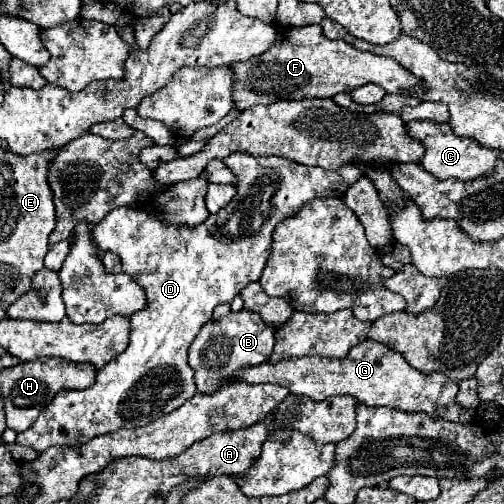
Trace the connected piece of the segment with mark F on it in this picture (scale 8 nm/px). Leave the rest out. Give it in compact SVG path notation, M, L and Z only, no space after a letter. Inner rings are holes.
M320 26L288 28L278 34L268 52L240 64L230 64L230 70L234 72L232 100L236 110L246 110L256 104L272 104L282 98L332 98L338 92L352 92L370 82L382 86L388 94L422 86L420 80L404 70L396 60L372 52L360 52L344 40L328 40Z

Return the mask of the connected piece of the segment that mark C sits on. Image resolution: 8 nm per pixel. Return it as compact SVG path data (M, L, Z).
M412 120L406 122L406 132L410 138L416 138L424 146L424 156L420 164L432 172L438 180L446 178L458 178L458 180L474 180L480 176L486 176L494 170L494 164L498 160L498 150L488 150L484 146L478 146L474 140L456 136L448 124L436 124L436 122L424 122L424 120Z

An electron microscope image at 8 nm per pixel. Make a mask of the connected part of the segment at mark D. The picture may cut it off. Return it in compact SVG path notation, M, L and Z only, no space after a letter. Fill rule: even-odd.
M236 152L224 160L228 168L238 176L236 196L232 202L216 214L210 214L206 222L188 228L166 224L146 210L138 208L114 208L104 216L102 222L92 230L92 238L102 252L114 252L122 258L122 268L128 276L132 276L146 292L146 308L136 312L130 318L130 344L128 348L110 360L96 374L96 382L86 390L62 390L58 392L40 412L36 422L18 434L16 442L28 446L36 452L46 450L50 446L72 446L74 442L88 442L100 434L116 432L120 428L138 428L154 422L156 418L180 408L186 400L190 400L198 390L194 384L194 370L188 364L188 348L200 328L212 318L212 310L222 302L232 302L240 290L256 282L262 276L264 264L268 260L272 232L278 222L296 214L308 200L314 198L342 198L348 186L352 186L364 172L356 164L344 164L338 172L328 172L324 168L304 168L302 164L294 164L292 160L278 156L246 156Z

